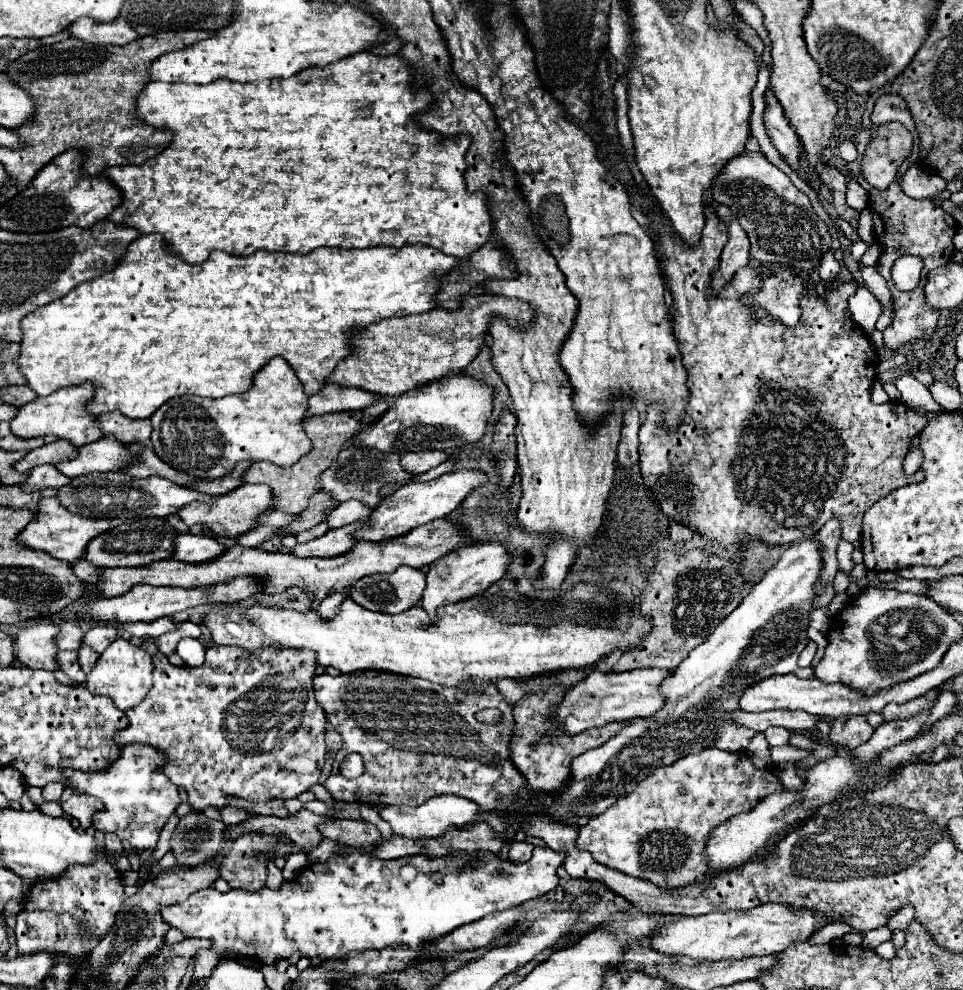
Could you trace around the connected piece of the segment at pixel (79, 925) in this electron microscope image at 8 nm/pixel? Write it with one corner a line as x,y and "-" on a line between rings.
101,852
91,864
73,864
59,878
37,882
27,892
25,908
17,914
15,920
19,956
33,954
33,950
53,950
53,954
91,954
97,942
101,942
101,938
111,930
113,918
117,918
117,910
121,908
123,900
125,900
125,892
123,892
121,876

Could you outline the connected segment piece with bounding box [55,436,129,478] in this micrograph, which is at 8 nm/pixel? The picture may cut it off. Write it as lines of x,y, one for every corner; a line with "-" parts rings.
103,436
97,442
77,448
77,456
73,460
59,462
55,464
55,468
65,476
75,478
89,472
119,470
127,462
129,462
129,452
125,450
125,446
113,436

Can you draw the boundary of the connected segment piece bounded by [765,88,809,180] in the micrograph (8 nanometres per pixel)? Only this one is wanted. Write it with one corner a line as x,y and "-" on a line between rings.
767,88
765,92
769,96
769,106
765,108
765,128
767,128
767,134
773,142
773,146
781,152
781,156
785,158
785,162
797,170
805,180
809,180
809,174
801,168
801,142
797,138
797,134
793,132
793,128
789,126
789,122
785,120
783,116
783,108
781,104
775,100
773,96
773,90

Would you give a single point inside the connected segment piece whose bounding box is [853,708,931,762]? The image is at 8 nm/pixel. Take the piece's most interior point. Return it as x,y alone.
888,734

